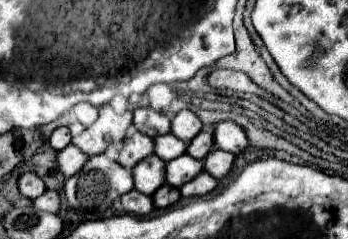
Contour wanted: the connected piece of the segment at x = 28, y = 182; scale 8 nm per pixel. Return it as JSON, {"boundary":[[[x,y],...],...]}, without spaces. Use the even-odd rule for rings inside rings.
{"boundary":[[[27,172],[27,174],[23,174],[19,178],[19,190],[21,190],[21,194],[25,198],[35,200],[35,198],[39,198],[45,192],[45,184],[43,184],[43,180],[37,174]]]}

